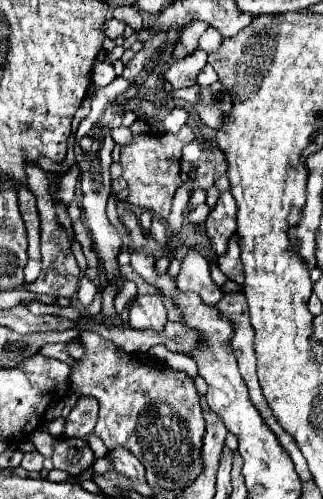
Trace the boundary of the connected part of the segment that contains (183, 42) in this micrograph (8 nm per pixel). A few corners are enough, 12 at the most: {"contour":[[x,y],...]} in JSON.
{"contour":[[192,21],[174,45],[174,59],[190,55],[198,47],[208,23]]}

